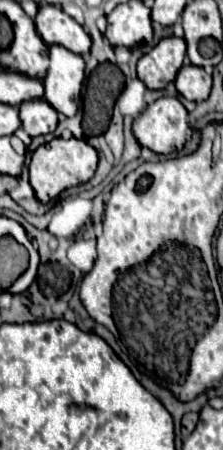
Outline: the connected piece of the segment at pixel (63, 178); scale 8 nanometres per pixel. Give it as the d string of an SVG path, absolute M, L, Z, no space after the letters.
M55 137L49 143L41 145L31 155L29 181L31 181L33 189L35 189L37 199L41 203L49 203L61 191L65 191L69 187L75 187L79 183L87 183L93 177L95 169L97 169L97 151L87 141L81 141L81 139L75 139L75 137L71 137L71 139Z

